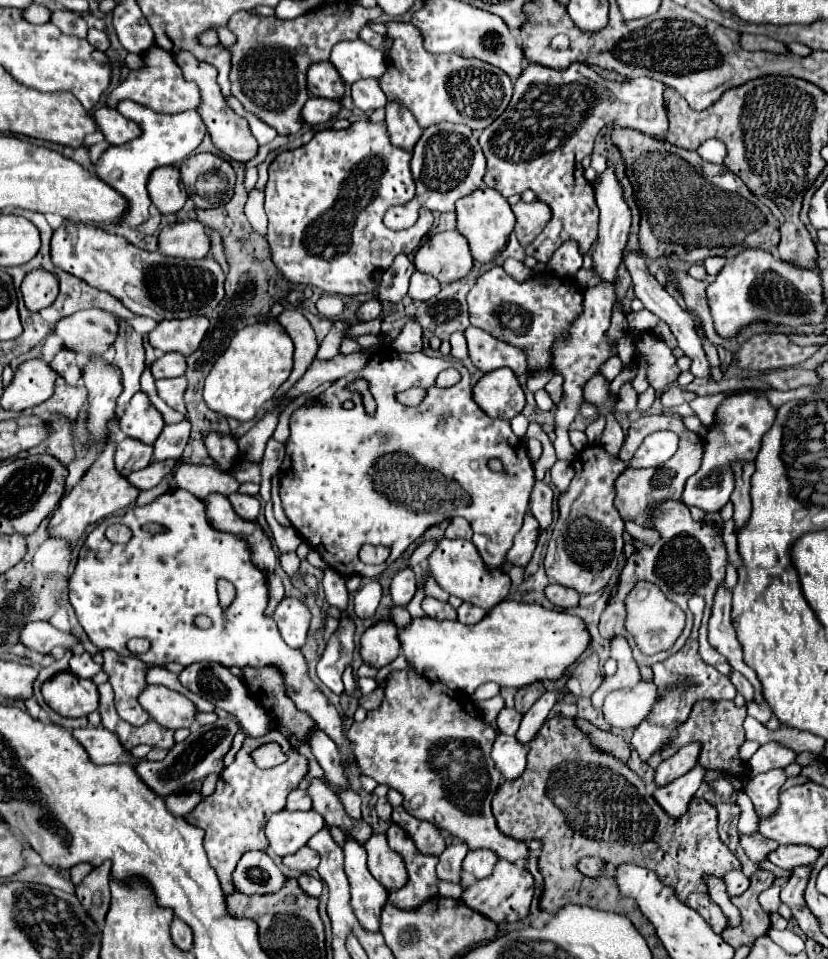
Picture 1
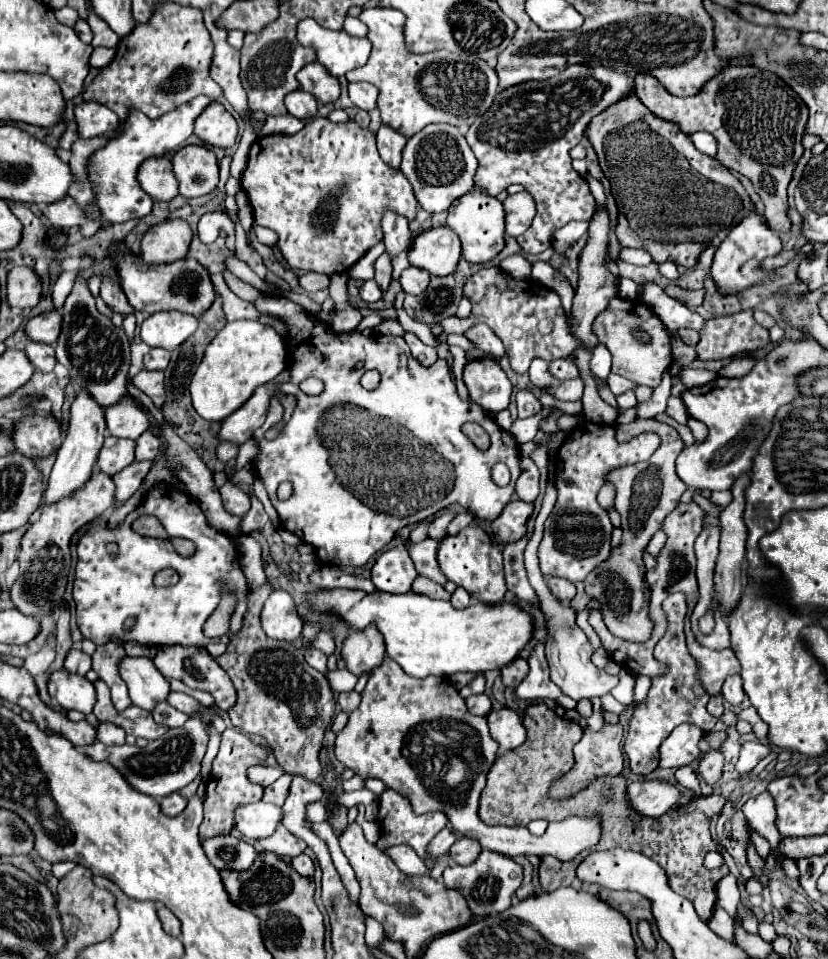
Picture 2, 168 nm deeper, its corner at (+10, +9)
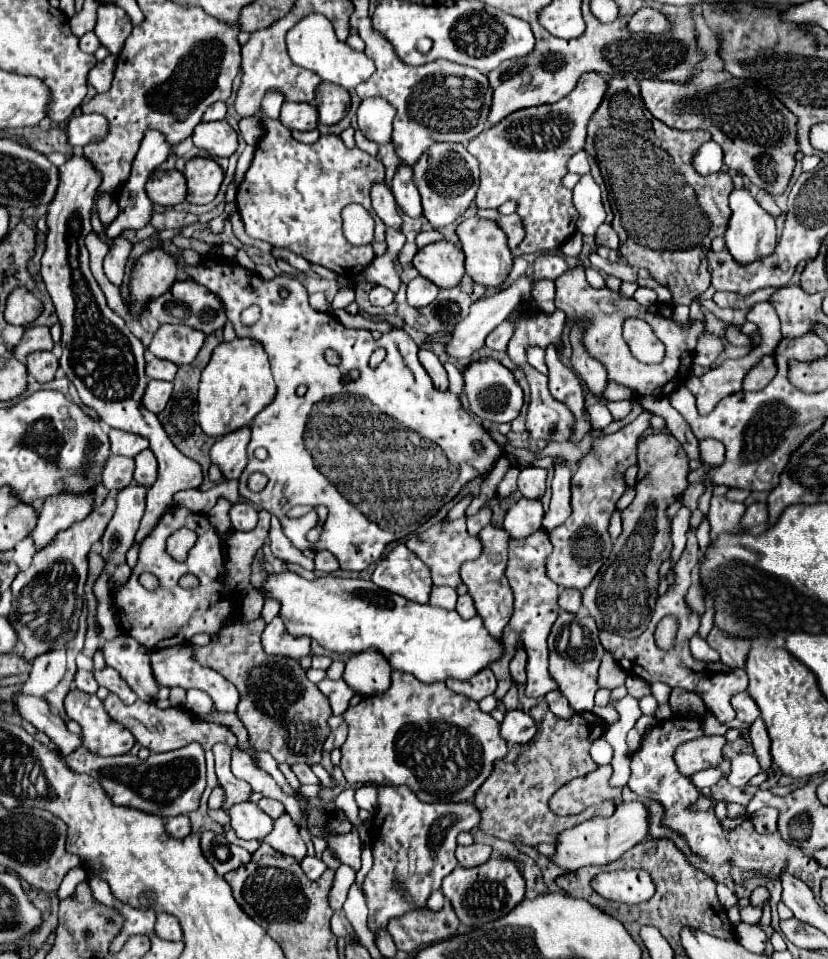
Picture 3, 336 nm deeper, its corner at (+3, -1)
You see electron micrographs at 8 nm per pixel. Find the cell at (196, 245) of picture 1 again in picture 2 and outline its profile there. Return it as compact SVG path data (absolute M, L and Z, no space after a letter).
M167 219L153 225L141 239L141 257L149 265L171 263L187 255L191 243L191 227L183 219Z

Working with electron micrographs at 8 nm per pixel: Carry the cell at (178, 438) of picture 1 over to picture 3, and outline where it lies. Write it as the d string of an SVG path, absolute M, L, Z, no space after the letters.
M144 449L142 453L138 453L134 457L134 461L136 461L136 471L134 471L136 483L150 487L156 479L156 471L158 471L158 463L156 463L154 453L150 449Z

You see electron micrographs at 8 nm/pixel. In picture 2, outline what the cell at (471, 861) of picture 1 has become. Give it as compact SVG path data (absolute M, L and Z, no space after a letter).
M461 837L451 845L451 857L457 865L469 865L471 861L475 861L481 853L481 845L475 839L469 837Z

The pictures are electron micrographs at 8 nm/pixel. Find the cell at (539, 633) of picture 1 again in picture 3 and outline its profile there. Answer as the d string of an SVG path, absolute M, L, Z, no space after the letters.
M286 571L286 573L278 573L278 575L268 575L268 579L262 583L262 587L268 591L270 597L280 601L280 605L282 605L280 617L292 635L306 635L306 637L318 641L324 649L336 651L336 653L346 653L346 651L360 653L368 647L374 647L388 659L392 669L406 671L422 683L436 683L436 681L446 681L446 679L466 681L466 679L474 677L476 673L480 673L482 669L490 667L492 663L500 661L504 655L502 639L494 639L484 629L480 615L466 621L456 611L406 601L394 593L374 587L372 581L338 579L338 577L330 577L330 575L320 577L316 581L306 581L298 573Z

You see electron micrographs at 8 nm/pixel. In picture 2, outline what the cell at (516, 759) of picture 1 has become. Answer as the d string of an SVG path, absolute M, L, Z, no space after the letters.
M503 707L487 715L491 737L501 745L501 749L515 749L525 741L525 727L517 711Z

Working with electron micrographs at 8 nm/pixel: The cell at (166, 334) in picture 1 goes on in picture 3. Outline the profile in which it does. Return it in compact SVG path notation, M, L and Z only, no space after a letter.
M160 325L148 349L160 359L184 365L194 361L202 343L204 343L202 331L196 331L186 325Z

